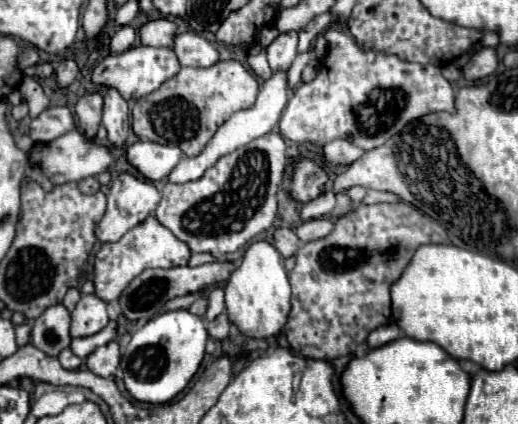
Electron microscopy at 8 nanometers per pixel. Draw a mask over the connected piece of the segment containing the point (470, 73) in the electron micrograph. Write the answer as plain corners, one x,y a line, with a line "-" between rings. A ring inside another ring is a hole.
481,48
471,60
461,68
461,76
465,80
481,80
489,74
493,74
497,68
497,54
493,48

